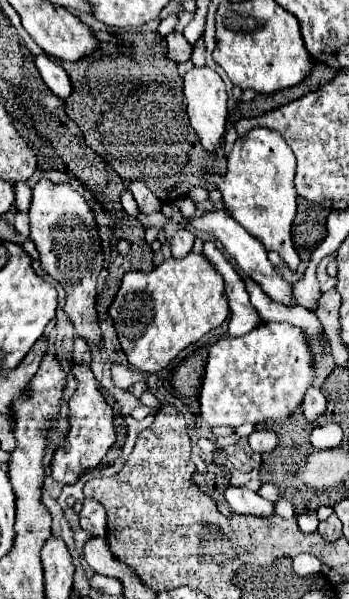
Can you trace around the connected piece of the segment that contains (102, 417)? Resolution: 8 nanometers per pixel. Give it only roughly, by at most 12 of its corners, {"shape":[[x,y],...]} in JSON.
{"shape":[[72,363],[66,439],[52,477],[76,483],[116,441],[114,413],[92,369]]}

